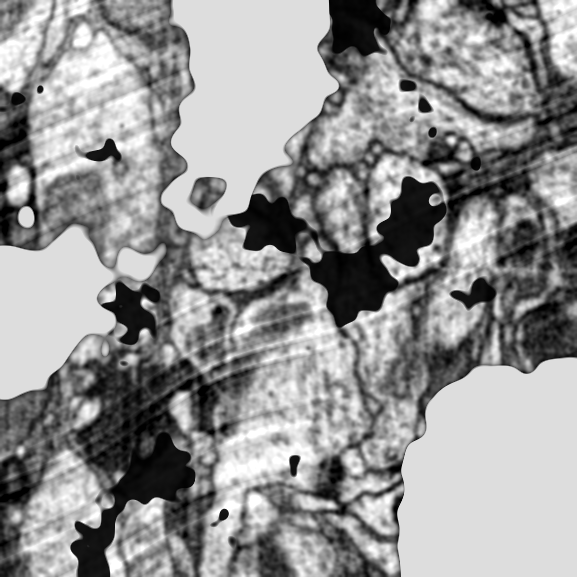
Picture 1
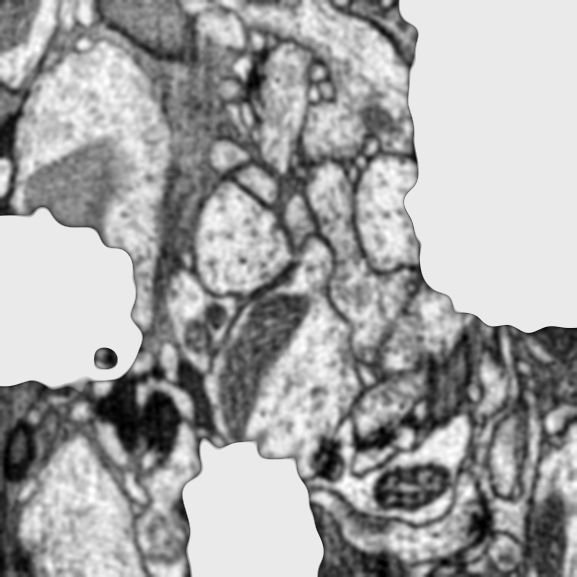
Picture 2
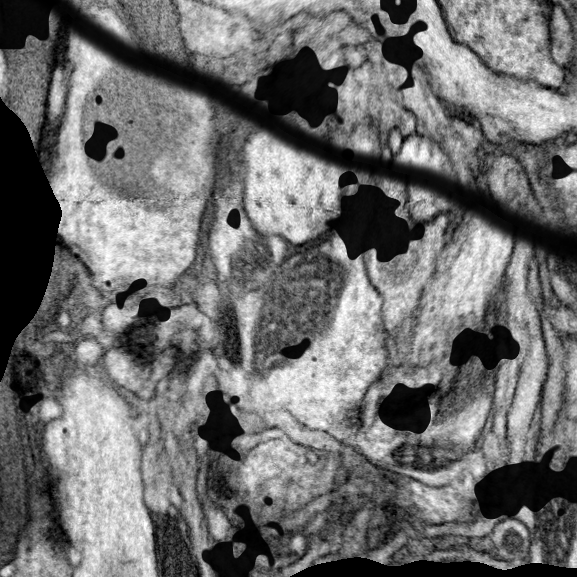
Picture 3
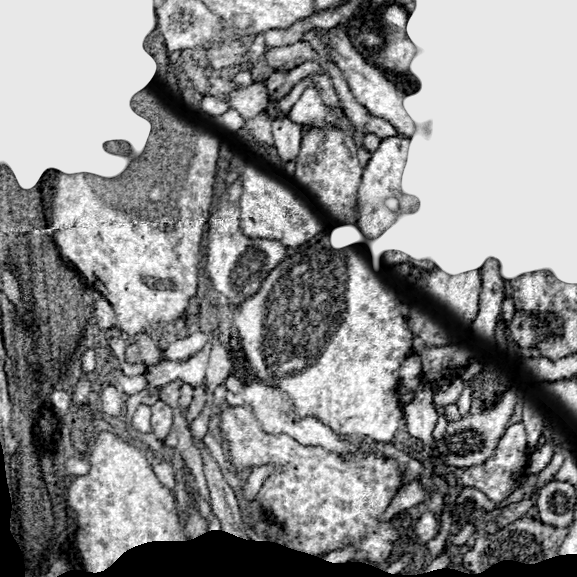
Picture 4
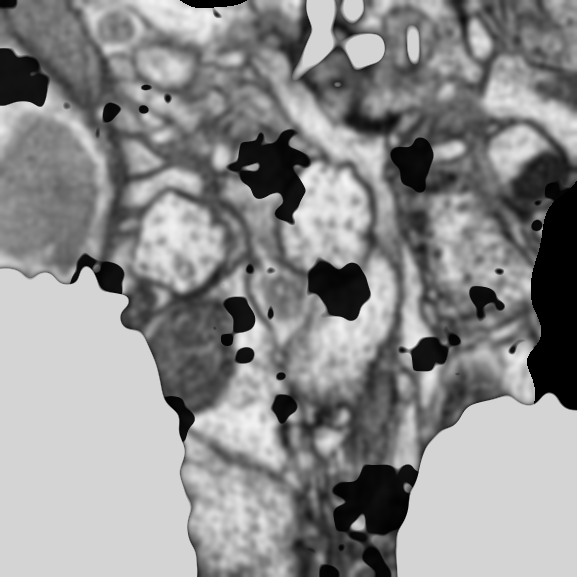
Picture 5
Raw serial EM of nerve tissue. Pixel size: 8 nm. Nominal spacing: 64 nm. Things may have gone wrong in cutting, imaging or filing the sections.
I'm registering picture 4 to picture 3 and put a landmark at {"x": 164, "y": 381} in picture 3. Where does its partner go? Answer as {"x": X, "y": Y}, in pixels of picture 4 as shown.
{"x": 184, "y": 424}

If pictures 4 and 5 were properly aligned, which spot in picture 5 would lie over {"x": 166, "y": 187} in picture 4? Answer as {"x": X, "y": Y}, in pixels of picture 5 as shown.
{"x": 64, "y": 238}

